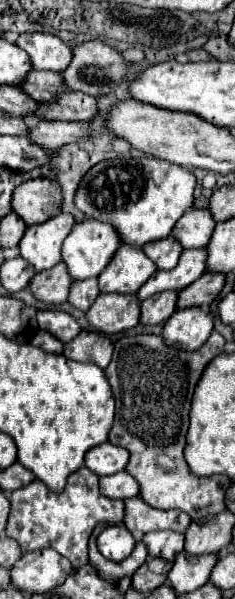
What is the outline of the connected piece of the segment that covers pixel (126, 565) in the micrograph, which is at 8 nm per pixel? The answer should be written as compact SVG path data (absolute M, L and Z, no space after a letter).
M100 523L93 530L89 539L89 564L99 572L99 576L103 576L103 580L107 582L119 582L121 578L125 576L131 576L147 558L147 550L143 544L137 542L135 550L131 552L131 556L127 556L127 560L121 560L121 562L111 562L111 560L105 560L101 556L101 552L97 550L96 538L109 524Z

